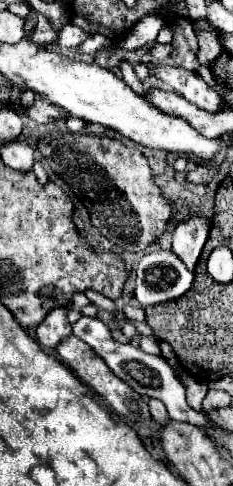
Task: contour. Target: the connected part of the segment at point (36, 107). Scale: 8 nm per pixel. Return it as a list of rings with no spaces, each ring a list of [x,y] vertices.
[[[36,98],[36,102],[26,110],[26,114],[38,124],[52,124],[58,122],[60,118],[66,118],[66,112],[62,112],[62,108],[54,108],[50,102],[40,98]]]

